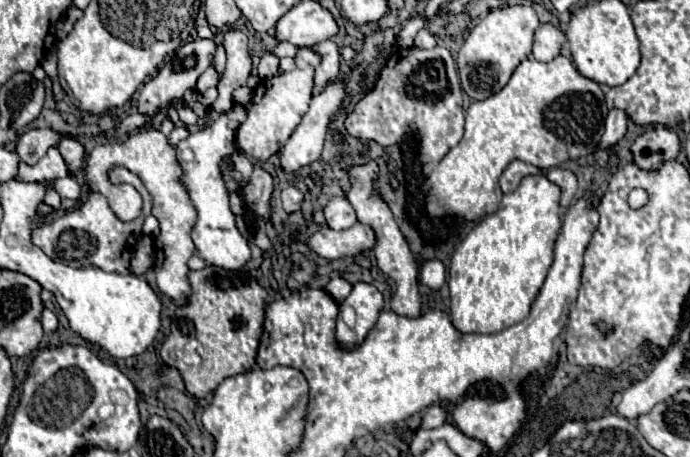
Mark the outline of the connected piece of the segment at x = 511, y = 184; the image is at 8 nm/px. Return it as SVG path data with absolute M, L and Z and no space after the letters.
M514 160L514 162L506 168L506 172L502 174L502 178L500 178L500 188L502 188L504 194L514 192L524 176L532 176L532 174L538 174L538 172L540 172L540 170L538 170L536 166L530 166L530 164L526 164L526 162Z

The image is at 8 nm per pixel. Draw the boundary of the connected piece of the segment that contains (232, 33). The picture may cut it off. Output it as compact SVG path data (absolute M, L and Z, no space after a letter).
M228 30L224 34L224 48L226 48L226 70L224 70L224 78L218 84L218 100L212 104L212 108L216 112L226 112L230 110L232 104L232 92L238 86L244 86L250 70L252 70L252 60L250 60L250 52L248 52L248 38L244 32L240 30Z

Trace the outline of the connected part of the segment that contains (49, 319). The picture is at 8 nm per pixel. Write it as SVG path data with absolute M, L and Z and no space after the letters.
M50 310L42 312L42 324L44 324L46 334L54 334L58 330L58 318Z

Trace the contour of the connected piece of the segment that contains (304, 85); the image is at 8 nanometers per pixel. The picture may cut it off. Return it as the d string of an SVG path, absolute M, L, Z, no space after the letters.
M300 48L294 60L296 60L294 72L282 72L270 80L262 80L254 90L252 100L244 106L246 120L236 132L236 146L246 156L266 162L282 148L282 144L300 124L302 116L308 112L308 104L312 98L312 76L314 76L314 68L318 66L318 56L308 48Z

